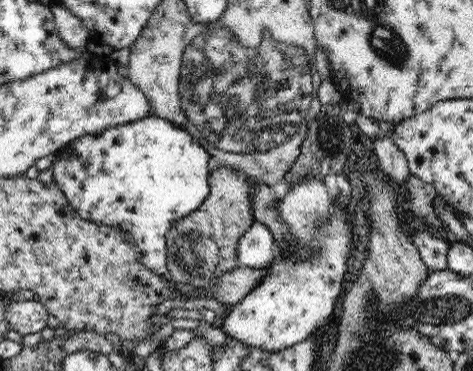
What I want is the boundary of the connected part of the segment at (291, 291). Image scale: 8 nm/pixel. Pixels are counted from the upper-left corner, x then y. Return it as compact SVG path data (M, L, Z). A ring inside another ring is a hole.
M310 176L297 186L288 186L286 195L279 197L278 211L283 224L289 228L292 240L288 248L279 248L277 256L268 266L270 272L243 300L227 308L221 329L237 342L245 346L260 348L265 352L277 352L297 345L312 336L319 322L325 320L333 310L337 296L341 294L341 284L347 274L347 260L351 258L351 225L347 212L337 206L334 196L326 191L325 183L319 177Z

